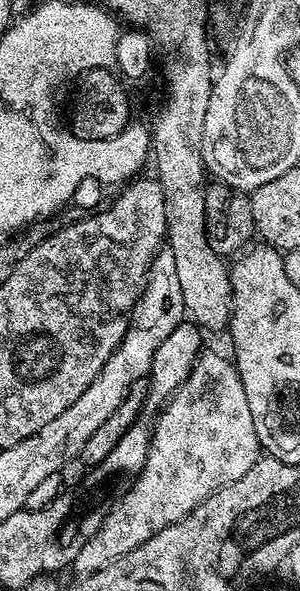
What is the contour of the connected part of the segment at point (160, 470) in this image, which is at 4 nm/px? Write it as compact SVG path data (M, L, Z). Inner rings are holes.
M203 352L190 367L185 381L170 394L158 422L153 422L150 434L150 450L142 468L133 478L130 490L118 501L114 510L107 512L93 537L76 555L73 568L85 575L104 567L107 561L123 557L128 551L140 547L152 535L164 531L172 523L184 519L206 497L213 495L217 489L240 479L240 475L248 475L248 471L260 460L260 446L256 435L256 423L252 423L252 411L248 411L248 395L244 395L244 387L240 383L238 370L229 360L226 361L218 353Z

